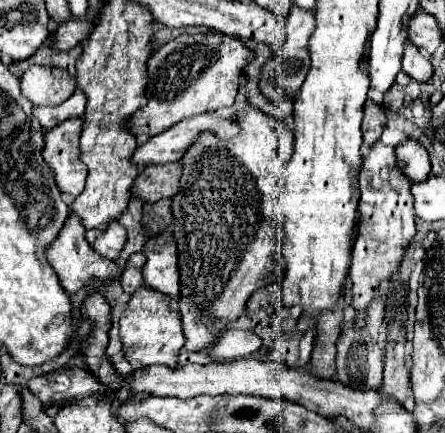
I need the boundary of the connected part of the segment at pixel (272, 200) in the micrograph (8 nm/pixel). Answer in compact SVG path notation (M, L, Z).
M250 103L244 105L242 111L234 113L232 119L236 121L236 125L240 125L240 133L232 139L222 139L218 137L216 133L200 133L198 139L186 149L184 157L178 161L182 165L182 177L180 177L180 189L178 193L172 197L172 233L174 233L174 239L176 239L176 245L178 245L178 269L180 269L180 283L182 283L182 293L180 293L180 299L178 299L178 309L180 309L180 317L182 317L182 323L184 323L184 335L186 335L186 345L184 349L186 351L202 351L206 347L210 347L216 339L216 335L232 321L236 321L244 309L246 309L246 303L248 299L252 297L254 291L270 285L272 281L280 281L284 279L284 269L286 269L286 261L282 261L282 223L280 219L274 217L274 207L278 205L280 201L280 195L282 195L282 189L284 189L284 183L286 183L286 165L294 153L294 137L292 137L292 129L286 127L284 123L280 123L276 117L252 107Z

